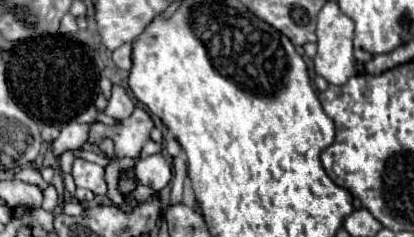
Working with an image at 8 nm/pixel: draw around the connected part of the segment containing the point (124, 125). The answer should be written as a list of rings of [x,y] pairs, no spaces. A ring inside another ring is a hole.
[[[137,107],[131,117],[121,119],[117,125],[93,123],[89,129],[87,143],[99,145],[103,139],[111,139],[115,143],[115,157],[133,157],[137,159],[141,147],[149,141],[149,133],[153,129],[153,119],[141,107]]]

